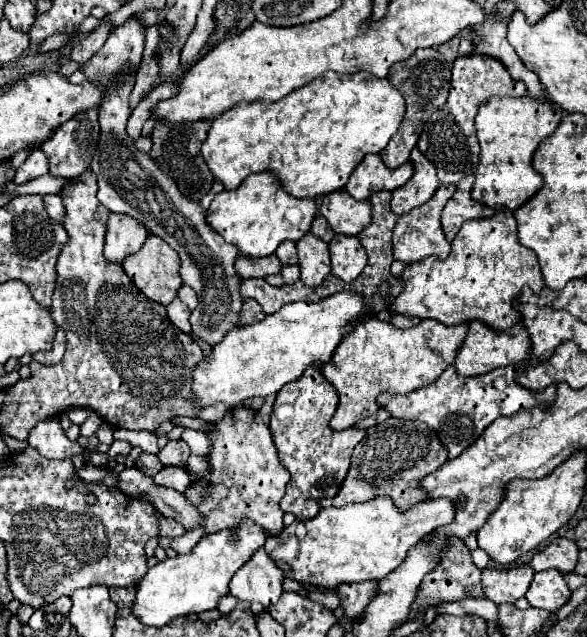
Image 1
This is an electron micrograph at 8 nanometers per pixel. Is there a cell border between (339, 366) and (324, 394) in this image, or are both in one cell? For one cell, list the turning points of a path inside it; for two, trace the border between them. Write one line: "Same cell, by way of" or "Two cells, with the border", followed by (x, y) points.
Two cells, with the border (322, 365), (321, 370), (324, 377), (335, 387), (339, 395), (337, 409), (329, 420), (330, 427), (333, 430), (341, 431), (357, 426)

